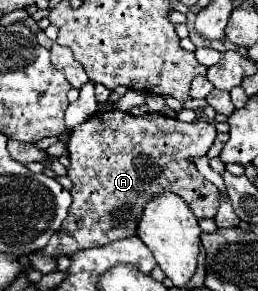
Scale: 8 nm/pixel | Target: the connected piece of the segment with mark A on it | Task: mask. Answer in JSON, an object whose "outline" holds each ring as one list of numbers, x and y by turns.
{"outline":[[122,111,94,113,90,119,76,125,70,133,70,139,68,139,70,167,68,167,66,175,74,183,74,187,70,191,72,205,70,205,68,217,64,219,60,231,56,231,56,235,52,235,48,245,44,249,40,249,38,253,50,255,50,257,60,257,60,255,70,257,88,247,108,245,118,239,134,237,140,215,142,215,148,199,154,199,156,195,162,195,162,193,180,195,198,219,214,217,220,207,220,191,216,185,206,181,196,169,196,161,208,153,214,139,216,139,216,129,206,119,196,119,194,123,184,123,174,117,166,117,162,113,146,113,140,117,134,117,134,115,122,113]]}

